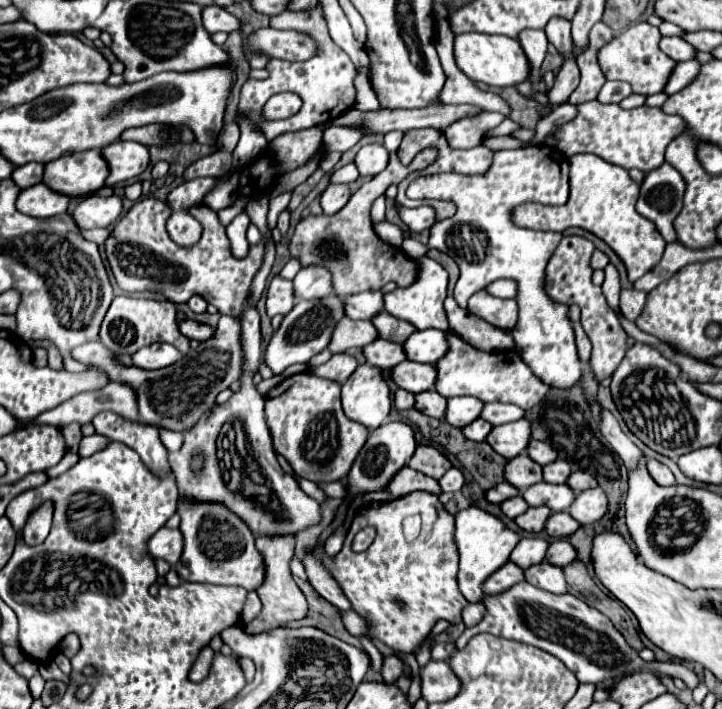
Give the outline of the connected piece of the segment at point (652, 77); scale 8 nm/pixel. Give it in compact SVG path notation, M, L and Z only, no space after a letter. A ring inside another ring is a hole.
M644 21L632 25L624 33L616 35L610 43L606 43L598 51L598 63L600 63L600 69L602 69L604 77L608 81L626 81L626 83L630 83L632 93L638 93L638 95L660 93L664 89L664 83L668 81L668 75L672 73L672 69L676 65L676 61L668 59L668 55L664 55L658 49L660 37L662 35L660 35L658 27L652 27Z

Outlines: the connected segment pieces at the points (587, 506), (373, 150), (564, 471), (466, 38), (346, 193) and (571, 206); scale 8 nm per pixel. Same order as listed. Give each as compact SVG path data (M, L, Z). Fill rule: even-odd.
M596 487L596 489L580 491L580 493L576 495L576 499L572 501L568 513L570 513L580 525L588 525L588 523L598 521L598 519L606 513L606 507L608 507L606 493L604 493L600 487Z
M378 143L364 145L358 151L354 163L356 163L362 177L366 177L366 175L374 177L376 173L384 171L384 167L388 165L388 151L384 149L384 145L378 145Z
M558 459L556 463L544 465L542 467L542 473L544 473L544 481L546 483L566 483L568 475L572 473L572 467L566 461Z
M462 33L454 39L454 59L460 71L472 81L482 81L494 87L514 87L520 81L528 79L530 65L516 39L504 35L480 35L480 33Z
M328 185L324 189L324 193L320 195L320 205L324 209L326 215L334 215L338 213L350 199L350 189L348 185Z
M574 155L570 159L570 199L568 205L562 207L546 207L540 203L522 203L514 207L512 221L518 227L526 229L544 229L544 231L558 231L562 233L568 227L580 227L604 243L622 259L628 271L628 279L634 283L644 273L648 273L662 257L666 241L658 233L656 225L642 215L636 213L634 205L638 199L638 183L630 179L626 169L616 167L612 163L604 163L594 155ZM588 219L588 223L584 223Z

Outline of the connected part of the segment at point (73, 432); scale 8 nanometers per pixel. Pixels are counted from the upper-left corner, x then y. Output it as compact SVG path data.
M62 427L62 433L64 433L64 439L66 439L66 447L70 451L70 445L78 445L80 441L80 427Z

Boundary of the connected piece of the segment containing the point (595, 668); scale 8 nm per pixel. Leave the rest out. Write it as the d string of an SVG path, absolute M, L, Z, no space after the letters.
M522 581L516 583L514 587L506 589L500 595L484 595L482 603L486 607L484 619L468 627L456 641L456 649L464 649L466 643L480 635L480 633L490 633L502 639L514 639L526 645L534 645L554 657L558 657L574 675L580 683L600 683L600 681L614 681L622 679L624 675L632 671L640 671L648 665L648 669L668 675L668 677L678 677L686 683L688 689L696 689L700 679L698 675L684 667L682 663L646 663L642 661L636 651L626 643L626 639L616 631L612 621L602 615L600 611L588 607L584 601L576 599L570 593L564 595L554 595L550 591L532 587L530 583Z

